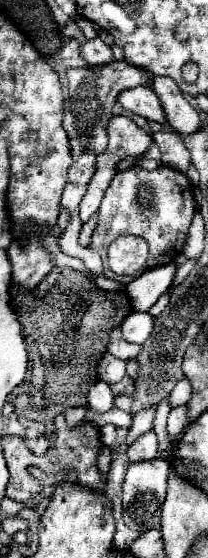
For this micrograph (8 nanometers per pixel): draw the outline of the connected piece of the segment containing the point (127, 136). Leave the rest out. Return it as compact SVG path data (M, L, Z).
M113 116L113 118L109 120L107 134L109 134L109 146L107 146L107 150L103 152L103 156L97 158L97 172L95 172L95 176L91 178L91 182L87 184L87 194L83 196L81 206L79 206L81 222L83 222L83 224L89 220L89 216L91 216L93 212L99 210L99 204L101 204L101 200L103 200L103 194L105 194L107 186L111 184L111 178L115 176L115 166L117 166L117 162L123 160L123 158L127 158L127 156L143 156L143 154L151 148L151 144L153 144L153 138L151 138L145 130L141 130L129 116Z

